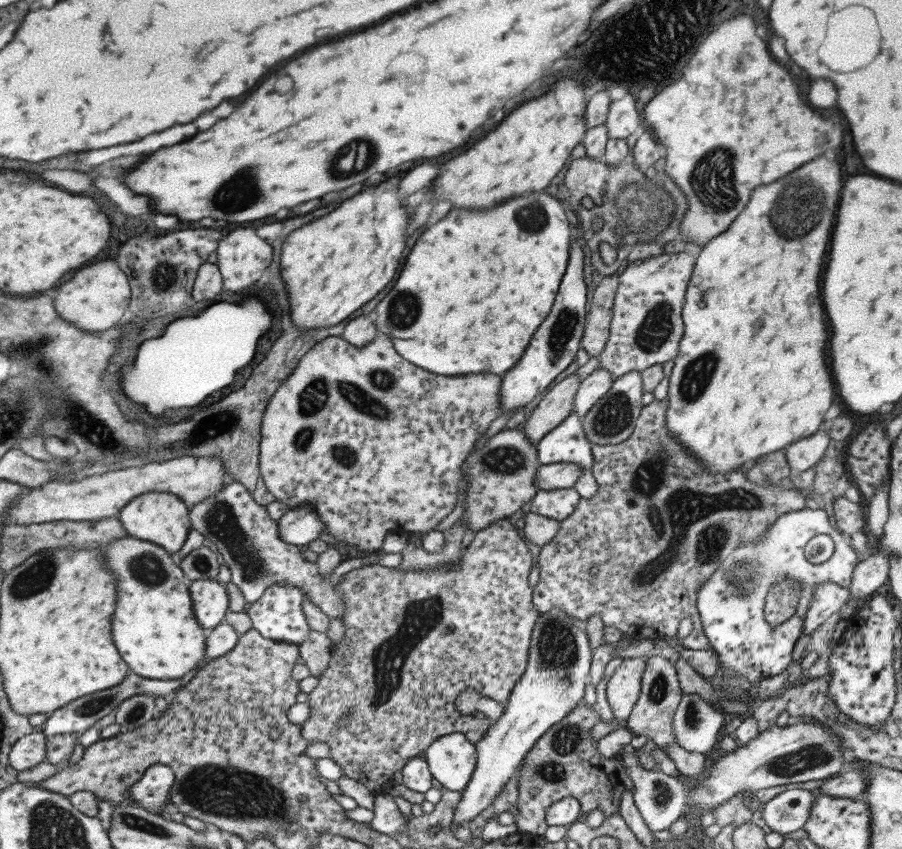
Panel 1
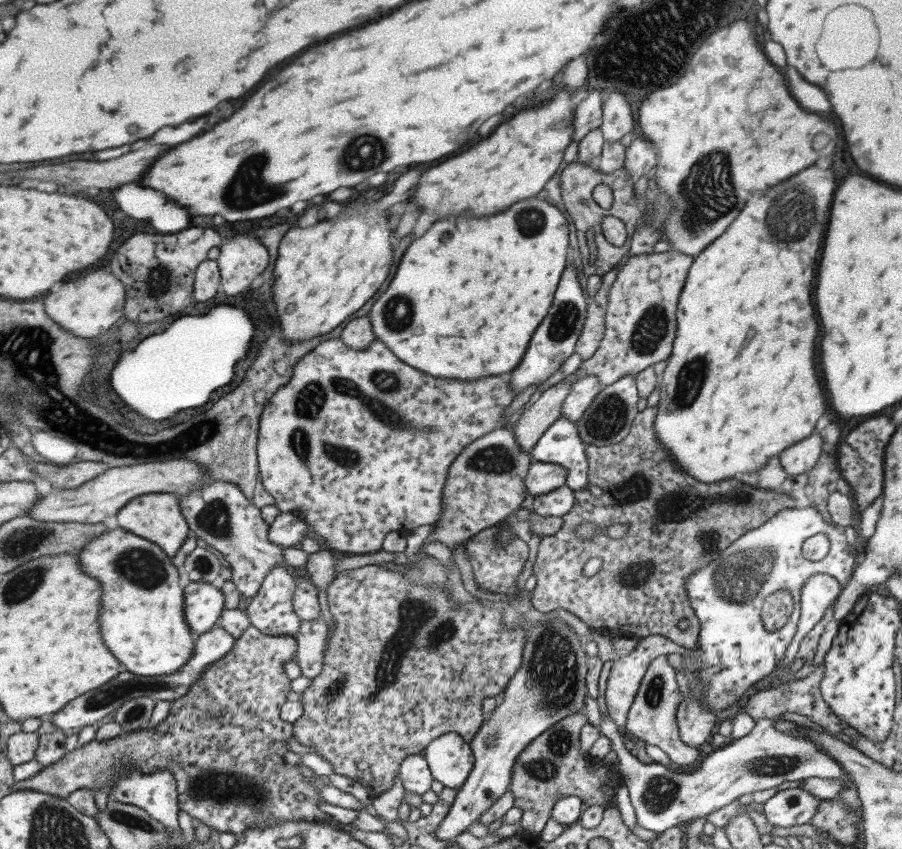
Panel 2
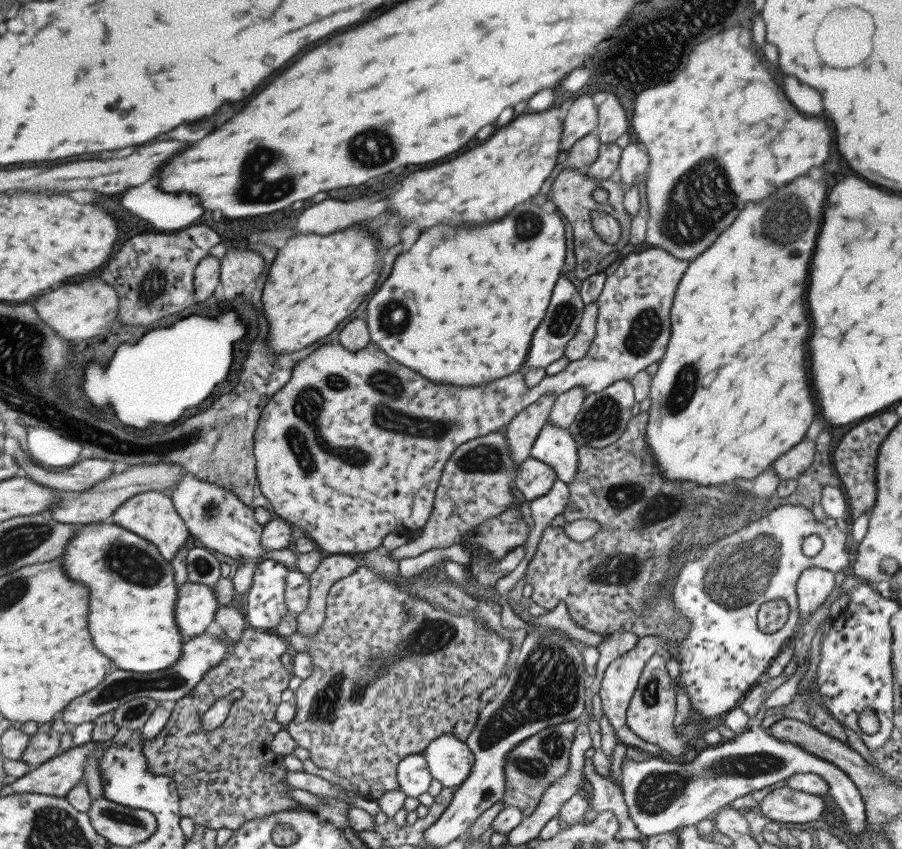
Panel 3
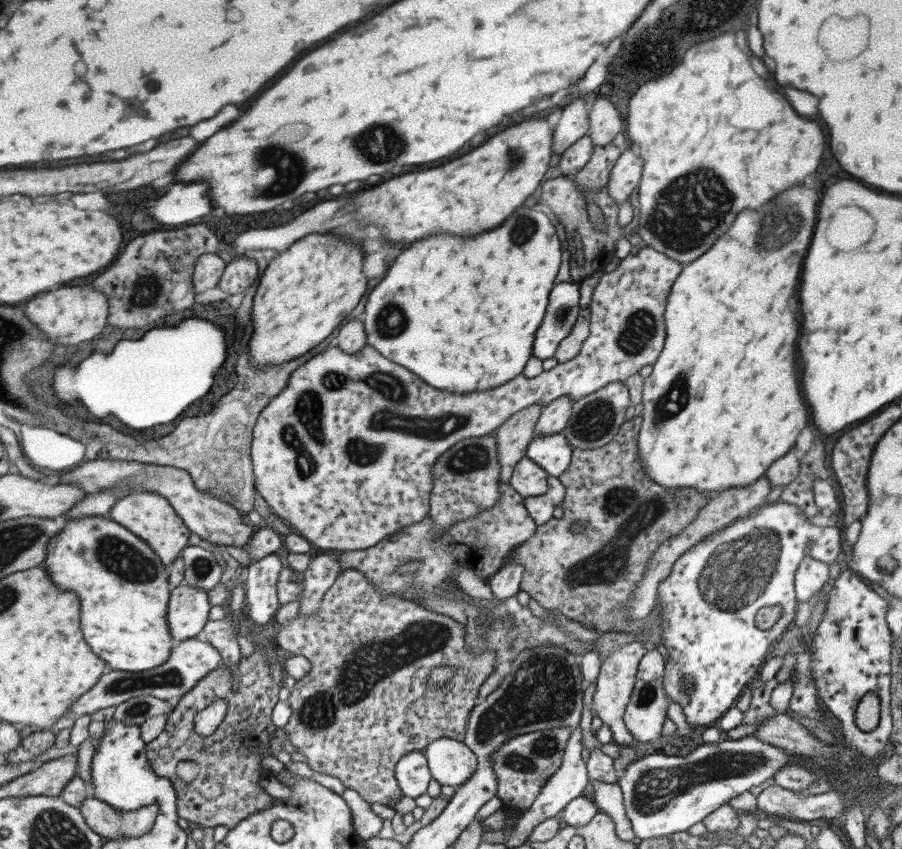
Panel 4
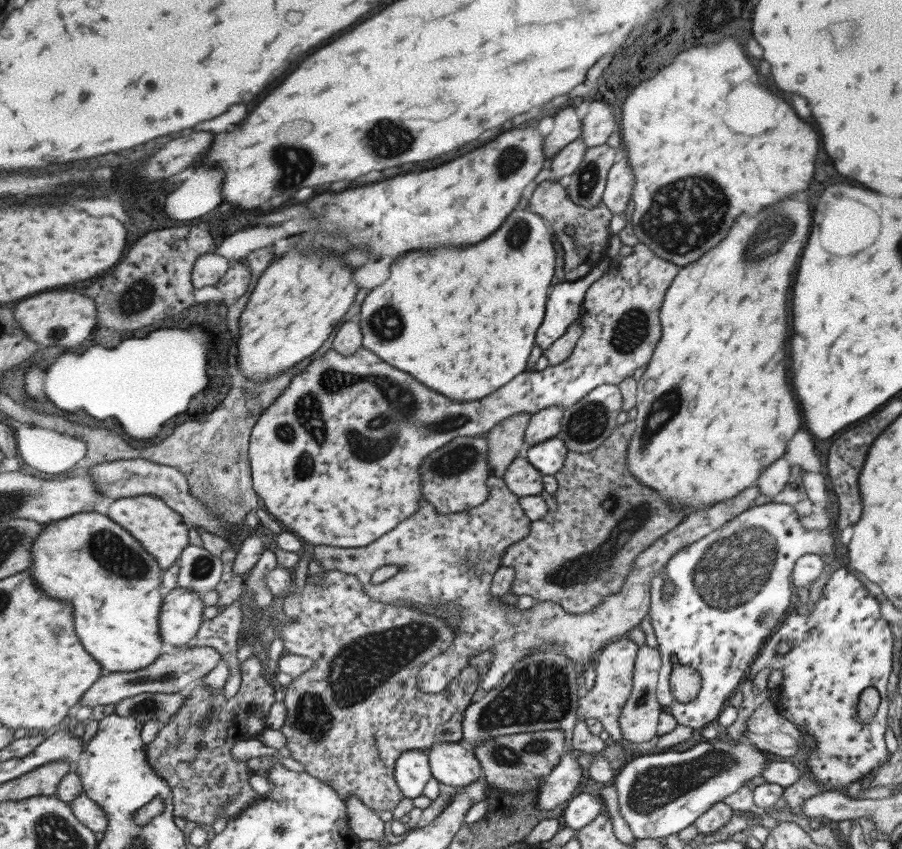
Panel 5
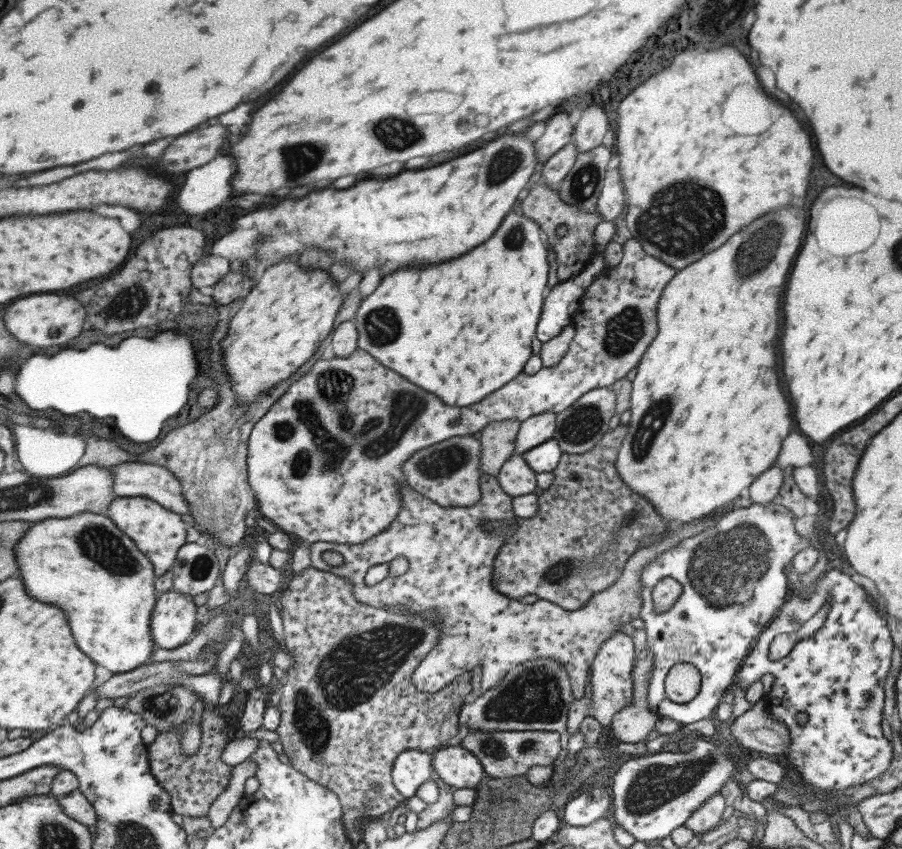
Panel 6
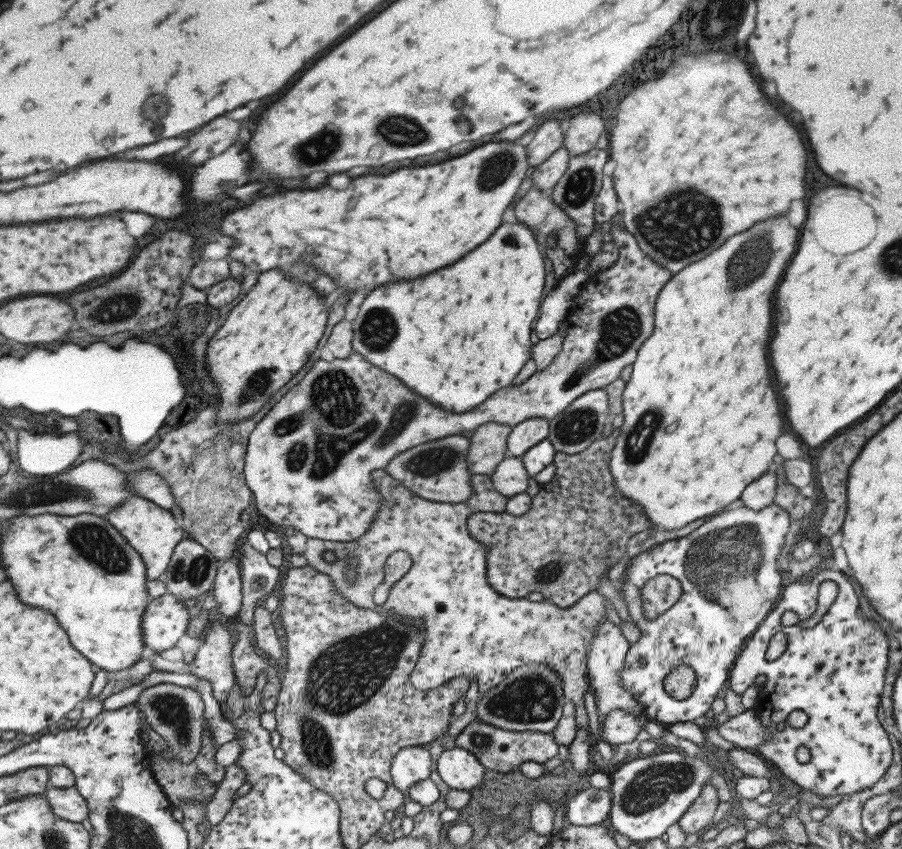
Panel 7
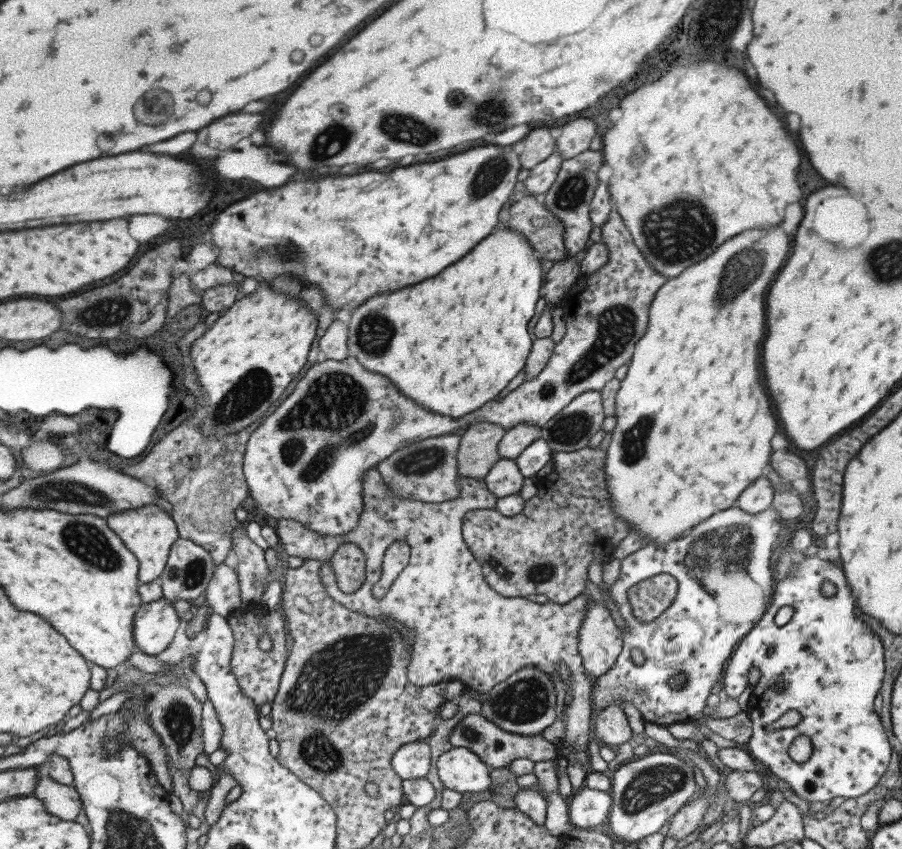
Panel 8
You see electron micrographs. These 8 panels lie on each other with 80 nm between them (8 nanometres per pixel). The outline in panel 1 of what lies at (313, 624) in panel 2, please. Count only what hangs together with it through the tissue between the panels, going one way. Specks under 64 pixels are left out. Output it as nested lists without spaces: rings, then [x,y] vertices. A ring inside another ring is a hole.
[[[314,630],[298,644],[300,662],[311,676],[318,677],[327,668],[332,645],[325,633]]]

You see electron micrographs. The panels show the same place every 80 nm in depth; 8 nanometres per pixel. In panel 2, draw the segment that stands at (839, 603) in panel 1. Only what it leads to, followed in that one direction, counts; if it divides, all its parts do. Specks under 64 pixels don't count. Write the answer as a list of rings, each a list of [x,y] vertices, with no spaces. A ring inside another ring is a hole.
[[[819,573],[805,579],[800,588],[799,620],[796,631],[783,652],[781,660],[783,665],[787,666],[789,662],[794,660],[798,642],[805,638],[805,634],[824,615],[840,592],[839,582],[832,576]]]

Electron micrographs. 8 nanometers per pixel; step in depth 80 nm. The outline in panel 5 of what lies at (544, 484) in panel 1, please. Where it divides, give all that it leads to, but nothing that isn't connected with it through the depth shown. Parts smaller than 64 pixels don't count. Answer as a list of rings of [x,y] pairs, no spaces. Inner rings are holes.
[[[521,456],[515,457],[505,469],[502,479],[515,496],[539,495],[542,491],[542,474]]]

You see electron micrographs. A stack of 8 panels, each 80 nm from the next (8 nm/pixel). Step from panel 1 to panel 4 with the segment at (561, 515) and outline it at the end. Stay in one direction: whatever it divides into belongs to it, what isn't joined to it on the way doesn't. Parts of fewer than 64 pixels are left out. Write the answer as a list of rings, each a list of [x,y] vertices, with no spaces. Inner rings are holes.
[[[548,476],[546,478],[547,490],[539,496],[522,499],[529,518],[537,525],[547,522],[552,516],[551,512],[556,504],[560,504],[564,497],[564,485],[558,477]]]

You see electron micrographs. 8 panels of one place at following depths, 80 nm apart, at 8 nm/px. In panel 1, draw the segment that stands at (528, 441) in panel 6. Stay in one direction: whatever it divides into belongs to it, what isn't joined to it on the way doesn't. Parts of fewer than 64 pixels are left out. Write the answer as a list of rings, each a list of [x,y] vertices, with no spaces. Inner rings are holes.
[[[602,368],[595,369],[583,378],[574,394],[572,414],[581,419],[589,411],[589,408],[592,408],[595,402],[601,398],[601,395],[609,390],[612,382],[610,374]]]

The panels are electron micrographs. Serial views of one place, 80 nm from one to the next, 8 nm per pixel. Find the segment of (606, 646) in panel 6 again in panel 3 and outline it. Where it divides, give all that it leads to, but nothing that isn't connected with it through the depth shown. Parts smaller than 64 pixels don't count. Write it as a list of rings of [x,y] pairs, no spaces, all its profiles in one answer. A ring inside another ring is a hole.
[[[659,636],[638,637],[633,648],[621,656],[616,657],[607,665],[600,682],[600,689],[598,690],[598,695],[601,702],[601,712],[603,716],[607,718],[607,722],[609,722],[609,724],[613,727],[617,742],[628,745],[628,747],[636,747],[639,750],[649,752],[650,754],[654,755],[654,757],[660,756],[661,749],[659,749],[656,744],[651,744],[651,742],[641,740],[641,738],[635,736],[635,734],[633,734],[633,732],[627,728],[626,710],[637,681],[639,680],[640,672],[643,670],[645,661],[657,649],[664,649],[672,652],[672,646],[666,645],[663,643],[663,641],[665,641],[665,639]]]

